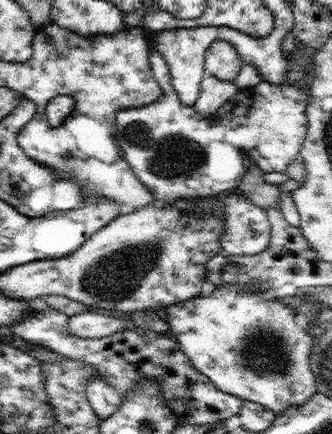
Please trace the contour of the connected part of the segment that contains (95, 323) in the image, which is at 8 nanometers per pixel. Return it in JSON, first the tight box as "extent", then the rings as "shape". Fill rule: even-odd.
{"extent":[69,311,135,338],"shape":[[[87,311],[69,316],[69,332],[76,337],[102,338],[117,331],[135,329],[129,317],[111,313],[109,316],[98,311]]]}

